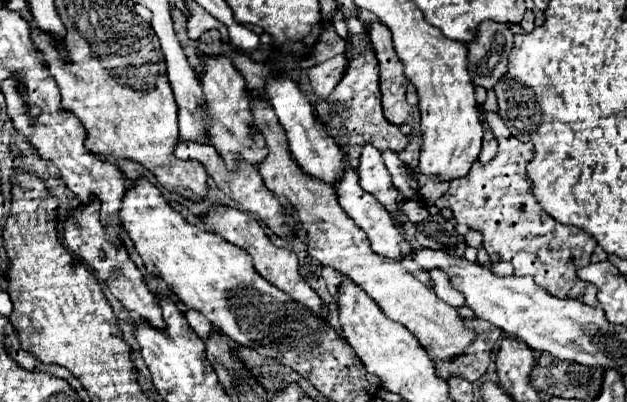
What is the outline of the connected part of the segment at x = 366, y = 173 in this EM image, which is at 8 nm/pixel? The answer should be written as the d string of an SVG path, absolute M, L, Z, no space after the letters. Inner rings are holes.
M366 146L362 150L358 176L360 176L362 190L376 196L378 202L390 212L396 226L402 226L400 208L398 208L398 202L402 200L402 194L394 188L394 184L390 180L390 174L384 166L384 160L382 160L380 152L374 146Z

